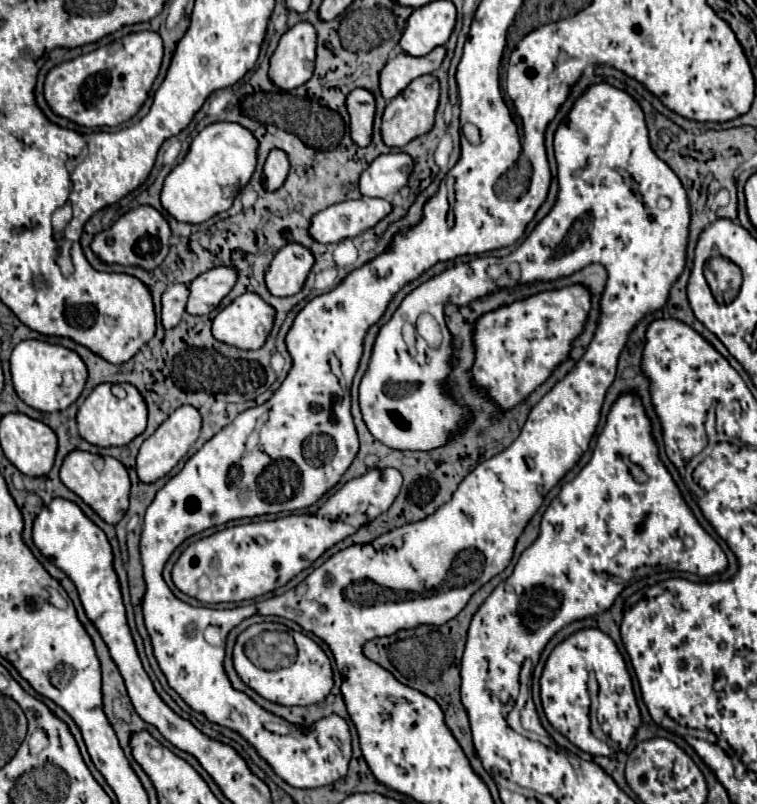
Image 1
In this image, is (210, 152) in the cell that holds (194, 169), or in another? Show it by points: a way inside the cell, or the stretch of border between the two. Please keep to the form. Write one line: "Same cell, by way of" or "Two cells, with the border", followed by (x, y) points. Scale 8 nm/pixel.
Same cell, by way of (196, 175)

